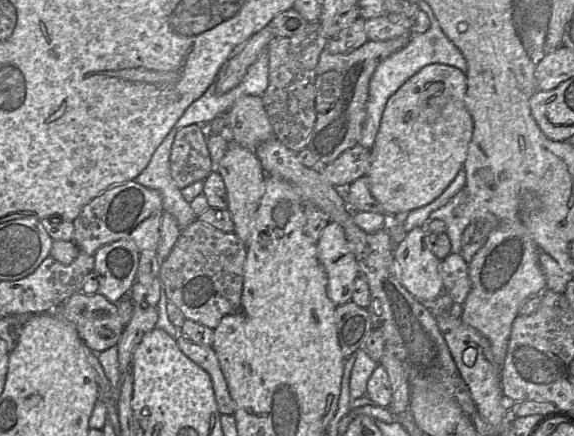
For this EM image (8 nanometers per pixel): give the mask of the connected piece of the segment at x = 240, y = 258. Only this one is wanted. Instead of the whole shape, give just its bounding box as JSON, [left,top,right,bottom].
[158,218,246,329]

